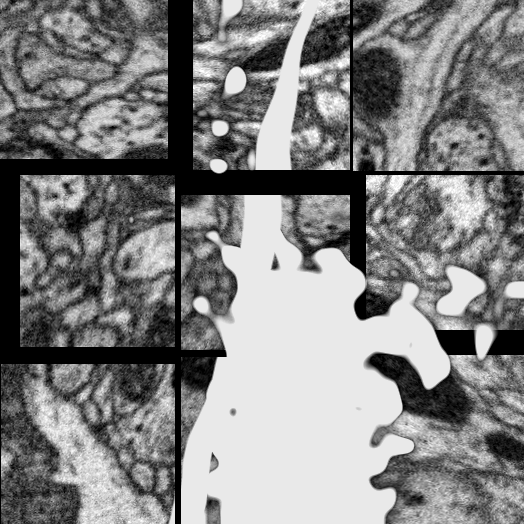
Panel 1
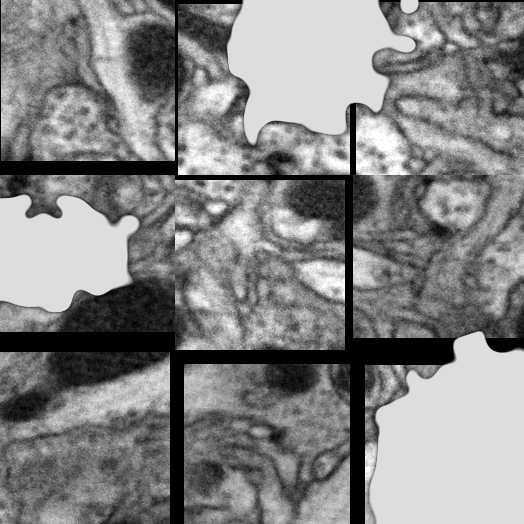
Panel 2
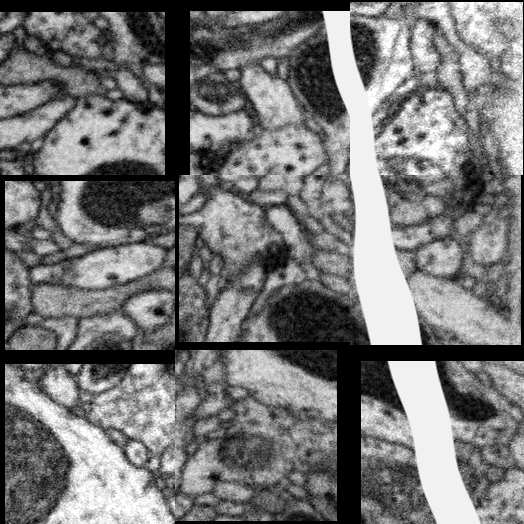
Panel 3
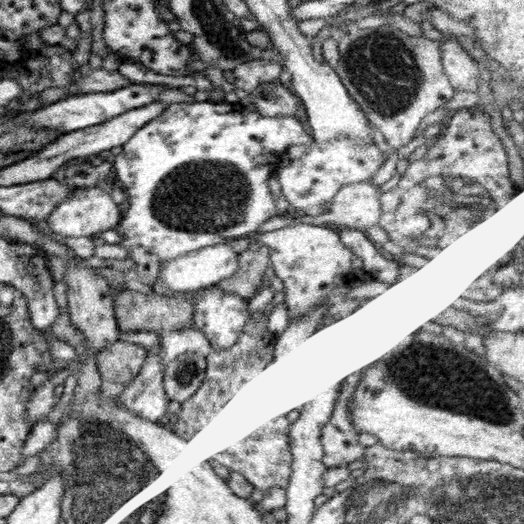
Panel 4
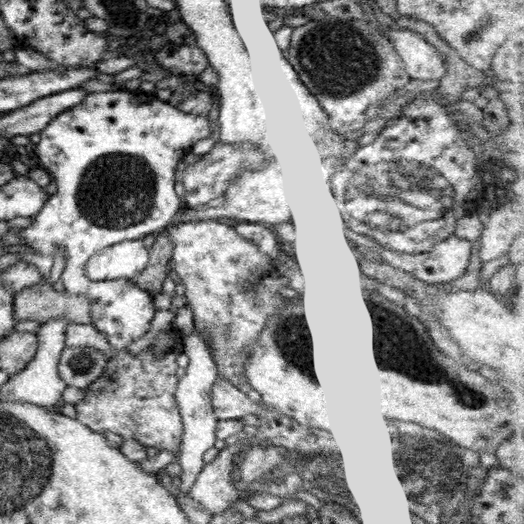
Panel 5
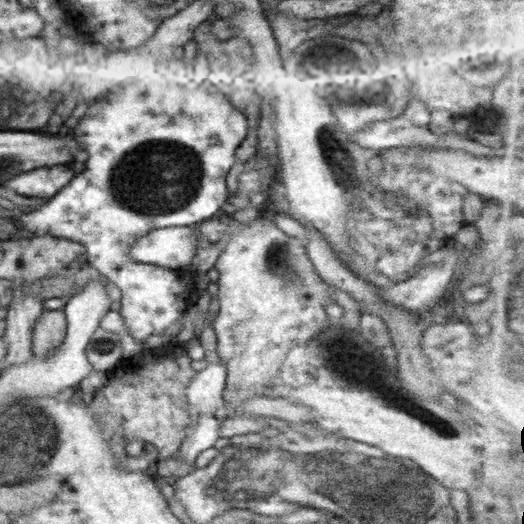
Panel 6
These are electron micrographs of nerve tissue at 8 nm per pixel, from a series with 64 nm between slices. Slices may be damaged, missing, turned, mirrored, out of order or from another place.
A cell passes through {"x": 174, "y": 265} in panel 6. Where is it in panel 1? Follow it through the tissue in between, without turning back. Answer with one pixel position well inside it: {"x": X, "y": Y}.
{"x": 165, "y": 247}

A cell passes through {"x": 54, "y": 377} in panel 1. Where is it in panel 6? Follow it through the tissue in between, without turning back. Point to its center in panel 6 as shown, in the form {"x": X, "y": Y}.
{"x": 51, "y": 328}

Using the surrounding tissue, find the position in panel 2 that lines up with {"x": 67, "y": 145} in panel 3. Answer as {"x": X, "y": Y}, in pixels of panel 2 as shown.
{"x": 388, "y": 154}

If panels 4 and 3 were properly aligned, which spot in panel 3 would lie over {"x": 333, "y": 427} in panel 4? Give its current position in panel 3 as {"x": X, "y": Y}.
{"x": 214, "y": 375}

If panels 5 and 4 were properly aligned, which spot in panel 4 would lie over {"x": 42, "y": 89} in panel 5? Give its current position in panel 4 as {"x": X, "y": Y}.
{"x": 135, "y": 101}

